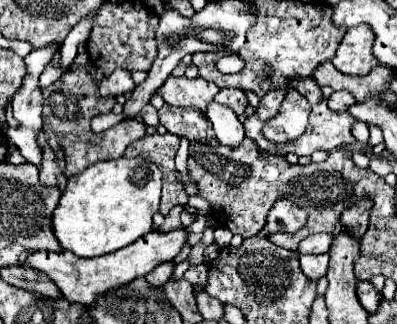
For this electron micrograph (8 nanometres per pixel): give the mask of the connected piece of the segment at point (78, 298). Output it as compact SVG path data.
M179 228L175 232L167 232L167 234L149 232L143 238L135 240L133 244L125 246L123 250L111 252L107 256L79 258L79 256L71 254L71 250L61 250L61 252L37 250L37 252L31 252L21 266L33 268L37 272L45 272L49 276L49 280L53 280L55 286L61 290L63 298L67 298L69 302L87 304L87 302L93 302L105 290L119 288L119 286L123 286L139 276L147 276L161 262L169 262L171 258L175 258L181 252L185 242L187 242L185 228Z

